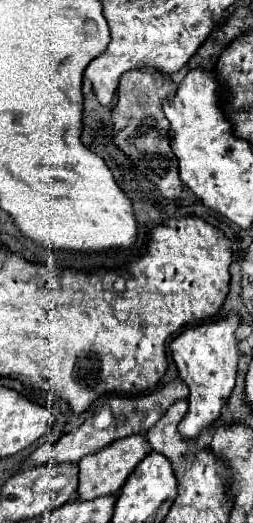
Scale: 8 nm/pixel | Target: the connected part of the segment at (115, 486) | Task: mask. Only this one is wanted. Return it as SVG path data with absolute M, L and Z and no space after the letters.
M126 436L126 440L118 440L118 444L110 444L102 452L94 456L82 458L78 462L78 500L92 500L98 496L114 496L136 468L136 464L150 452L150 444L144 436Z

